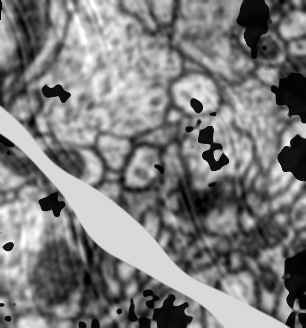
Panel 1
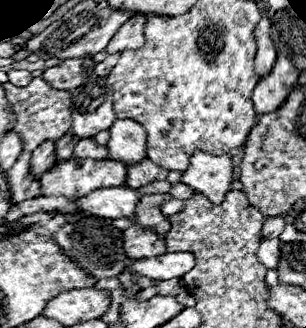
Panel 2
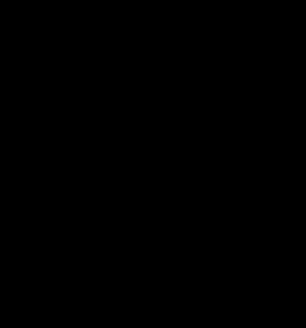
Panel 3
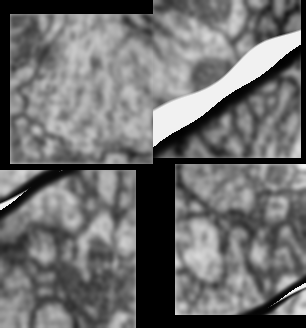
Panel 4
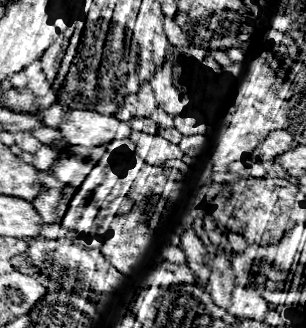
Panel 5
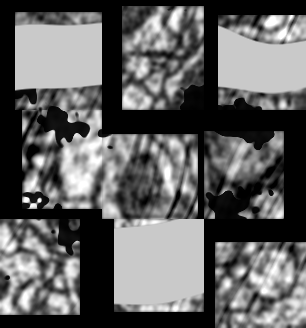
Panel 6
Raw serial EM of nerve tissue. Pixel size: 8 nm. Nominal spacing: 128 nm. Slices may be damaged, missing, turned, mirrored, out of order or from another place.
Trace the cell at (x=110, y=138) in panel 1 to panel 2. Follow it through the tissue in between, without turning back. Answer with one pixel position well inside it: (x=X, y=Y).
(x=127, y=142)

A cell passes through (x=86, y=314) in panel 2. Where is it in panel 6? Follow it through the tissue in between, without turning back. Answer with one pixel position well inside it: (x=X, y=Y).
(x=134, y=103)

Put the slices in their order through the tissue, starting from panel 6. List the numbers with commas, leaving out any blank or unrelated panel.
6, 5, 4, 1, 2

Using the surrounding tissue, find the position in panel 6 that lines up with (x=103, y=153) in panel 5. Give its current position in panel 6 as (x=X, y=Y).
(x=65, y=154)

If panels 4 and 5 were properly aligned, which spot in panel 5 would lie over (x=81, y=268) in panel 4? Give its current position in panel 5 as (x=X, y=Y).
(x=79, y=252)

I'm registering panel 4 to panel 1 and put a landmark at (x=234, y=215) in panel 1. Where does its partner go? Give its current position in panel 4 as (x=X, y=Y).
(x=49, y=232)

